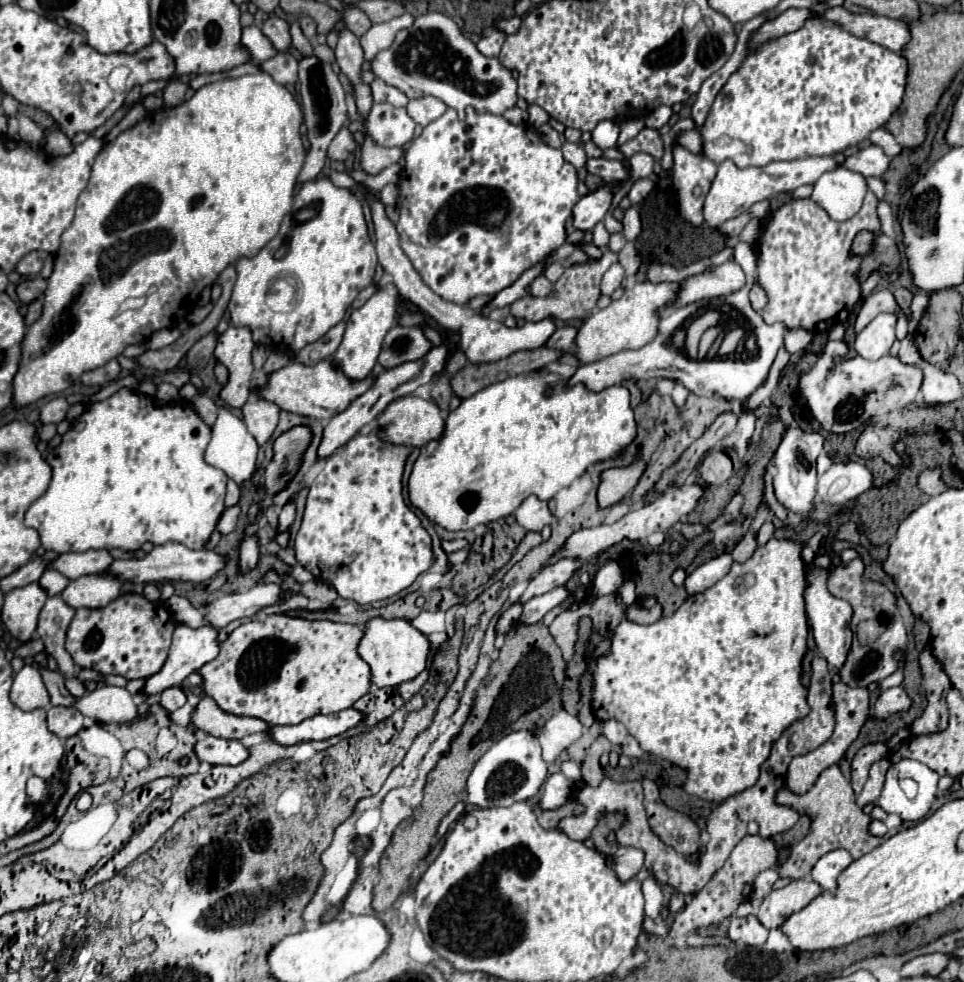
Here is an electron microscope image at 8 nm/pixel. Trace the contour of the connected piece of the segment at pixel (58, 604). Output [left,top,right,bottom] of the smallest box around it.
[38,595,84,697]

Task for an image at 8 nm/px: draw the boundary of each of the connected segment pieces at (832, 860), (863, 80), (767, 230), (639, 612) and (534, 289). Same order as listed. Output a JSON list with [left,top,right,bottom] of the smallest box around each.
[[812,849,852,891],[700,17,908,167],[756,193,880,333],[630,603,662,625],[530,275,552,297]]

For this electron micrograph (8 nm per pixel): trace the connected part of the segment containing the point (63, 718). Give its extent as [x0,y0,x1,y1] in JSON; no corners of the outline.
[48,707,84,739]

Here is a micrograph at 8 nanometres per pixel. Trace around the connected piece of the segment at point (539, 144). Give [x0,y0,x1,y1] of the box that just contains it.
[396,107,580,305]

